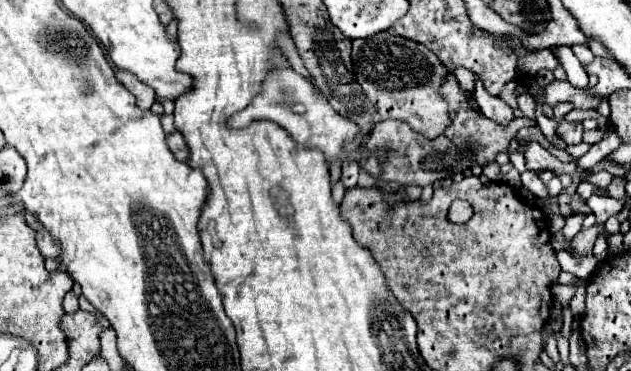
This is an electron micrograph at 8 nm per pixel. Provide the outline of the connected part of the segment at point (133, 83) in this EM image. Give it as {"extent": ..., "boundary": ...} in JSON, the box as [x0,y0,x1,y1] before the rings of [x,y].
{"extent":[117,71,155,109],"boundary":[[[117,71],[117,79],[121,85],[125,85],[135,97],[137,97],[137,105],[141,109],[149,109],[155,101],[155,91],[151,87],[147,87],[145,83],[141,83],[137,77],[133,77],[131,73],[123,73],[123,71]]]}

